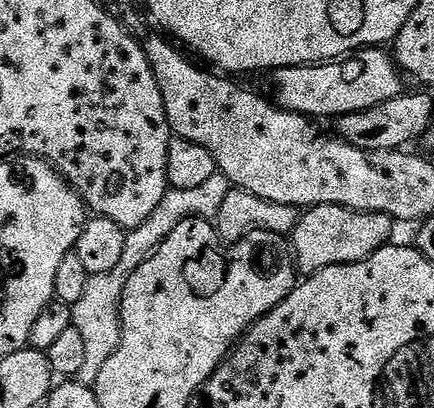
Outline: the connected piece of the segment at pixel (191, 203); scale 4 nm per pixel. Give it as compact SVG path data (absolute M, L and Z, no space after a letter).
M217 170L214 178L210 178L202 186L191 190L178 190L169 187L168 193L158 202L154 214L142 222L142 226L131 229L126 235L126 247L122 249L122 255L118 258L118 266L109 270L107 274L94 274L89 276L86 282L86 290L82 293L82 299L72 305L72 327L82 334L82 343L86 346L86 362L82 366L78 380L81 384L95 385L98 374L106 362L120 348L122 338L122 326L120 325L120 303L122 294L126 290L126 282L142 262L146 262L170 238L170 230L178 226L183 220L210 220L215 221L218 210L222 210L222 202L226 202L226 194L230 194L234 185Z

